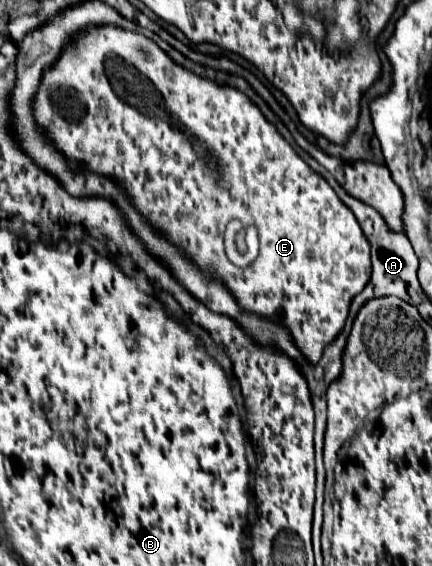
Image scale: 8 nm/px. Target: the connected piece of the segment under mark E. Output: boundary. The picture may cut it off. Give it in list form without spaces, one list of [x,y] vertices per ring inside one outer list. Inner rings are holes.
[[[99,27],[99,29],[89,29],[87,33],[79,35],[77,41],[67,47],[63,51],[63,57],[59,57],[57,65],[53,65],[45,77],[43,77],[43,87],[39,89],[39,97],[35,99],[35,115],[37,121],[47,129],[49,139],[55,141],[55,145],[71,159],[71,161],[79,161],[85,167],[89,167],[95,173],[101,175],[111,175],[115,177],[125,191],[131,195],[135,207],[157,227],[161,229],[169,241],[173,241],[175,245],[179,245],[199,267],[203,267],[203,271],[221,277],[223,281],[227,281],[227,287],[231,289],[231,293],[235,293],[237,301],[241,303],[241,307],[245,307],[247,311],[255,311],[261,315],[269,315],[273,319],[283,321],[291,333],[293,339],[297,343],[297,347],[301,349],[301,353],[317,363],[321,353],[323,353],[323,345],[327,345],[327,341],[333,341],[337,337],[337,333],[343,329],[343,321],[347,319],[347,305],[351,301],[351,297],[355,297],[355,293],[359,293],[363,289],[363,285],[367,285],[367,277],[371,275],[371,261],[369,261],[369,243],[363,237],[353,213],[341,203],[341,199],[337,199],[335,191],[331,189],[331,185],[319,177],[319,173],[313,173],[303,159],[299,159],[299,155],[293,151],[293,147],[277,133],[277,129],[265,121],[263,113],[259,113],[259,109],[255,111],[255,105],[251,105],[251,101],[247,101],[247,97],[243,97],[243,93],[239,93],[237,89],[227,89],[227,87],[219,87],[213,85],[213,81],[201,79],[193,73],[189,73],[187,69],[179,67],[177,63],[173,63],[151,39],[139,35],[139,33],[131,33],[131,31],[123,31],[123,29],[115,29],[115,27]],[[113,53],[113,81],[111,81],[111,73],[107,71],[107,63],[111,59]],[[225,125],[233,125],[233,129],[237,129],[235,133],[239,137],[225,137],[229,133],[225,133],[219,127]],[[239,219],[243,223],[243,229],[247,229],[249,225],[253,225],[259,233],[259,255],[253,263],[249,263],[247,267],[237,267],[229,261],[229,257],[225,255],[225,247],[223,247],[223,233],[229,221]]]

